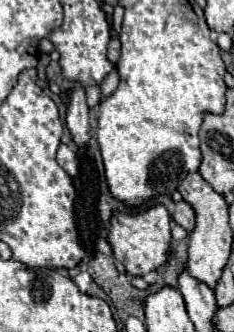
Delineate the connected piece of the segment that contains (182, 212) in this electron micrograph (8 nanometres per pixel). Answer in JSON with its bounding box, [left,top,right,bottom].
[172,201,194,233]

